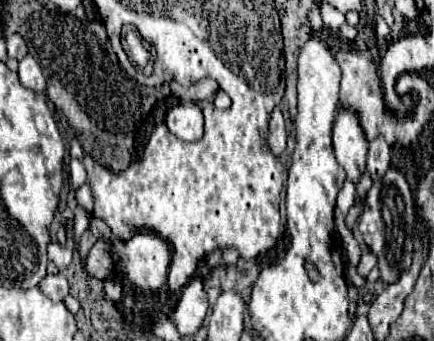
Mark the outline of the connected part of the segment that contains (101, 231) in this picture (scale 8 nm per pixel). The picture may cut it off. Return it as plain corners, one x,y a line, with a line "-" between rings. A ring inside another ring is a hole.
91,218
89,229
98,239
103,239
110,247
112,254
119,260
119,270
125,274
125,278
135,286
141,288
143,292
157,292
165,282
167,282
167,274
169,274
169,266
171,266
171,258
173,258
173,246
171,242
167,242
165,238
161,238
155,232
139,232
135,234
131,240
123,242
115,236
109,226
99,220
99,218

